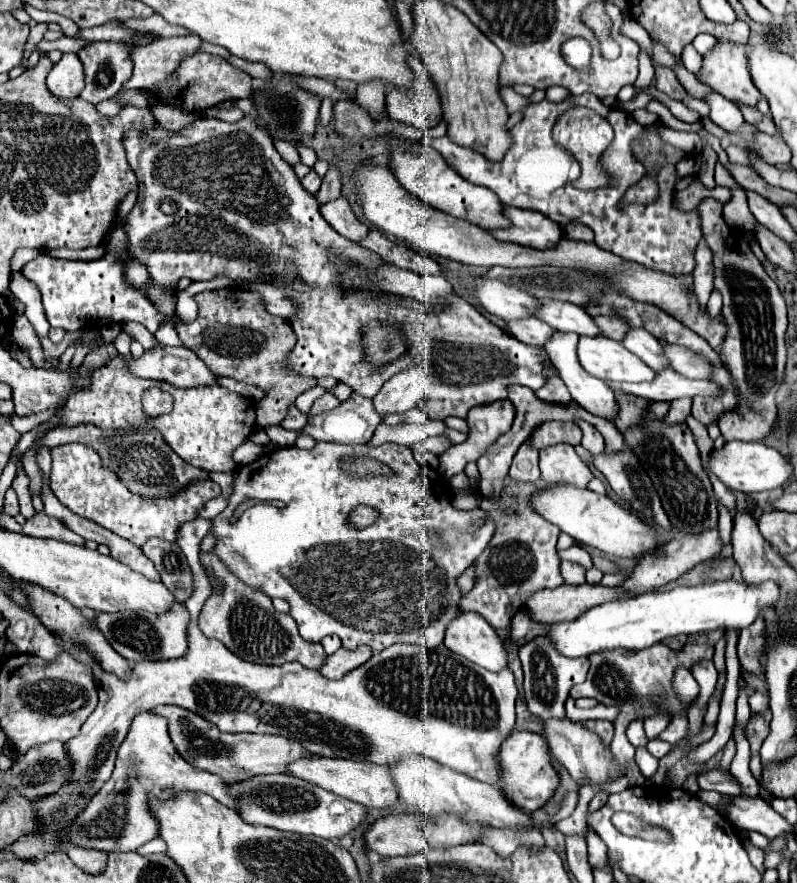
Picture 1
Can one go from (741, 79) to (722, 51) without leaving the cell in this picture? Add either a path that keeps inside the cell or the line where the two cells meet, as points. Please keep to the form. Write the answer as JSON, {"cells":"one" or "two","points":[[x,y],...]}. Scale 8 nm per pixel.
{"cells":"one","points":[[732,63]]}

